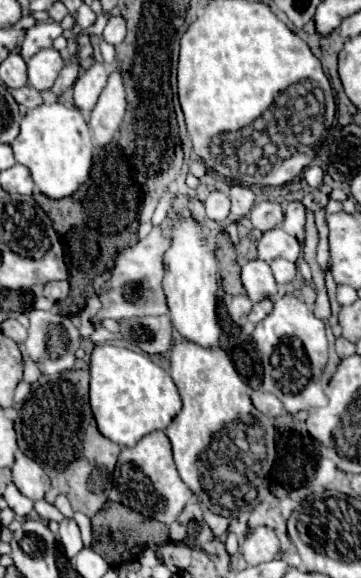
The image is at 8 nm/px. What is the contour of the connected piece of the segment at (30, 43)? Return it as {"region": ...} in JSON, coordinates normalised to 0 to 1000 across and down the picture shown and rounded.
{"region":[[[105,38],[100,45],[89,45],[72,55],[66,76],[61,76],[61,100],[83,104],[105,87],[116,83],[139,83],[144,73],[172,59],[172,45],[155,38]]]}

